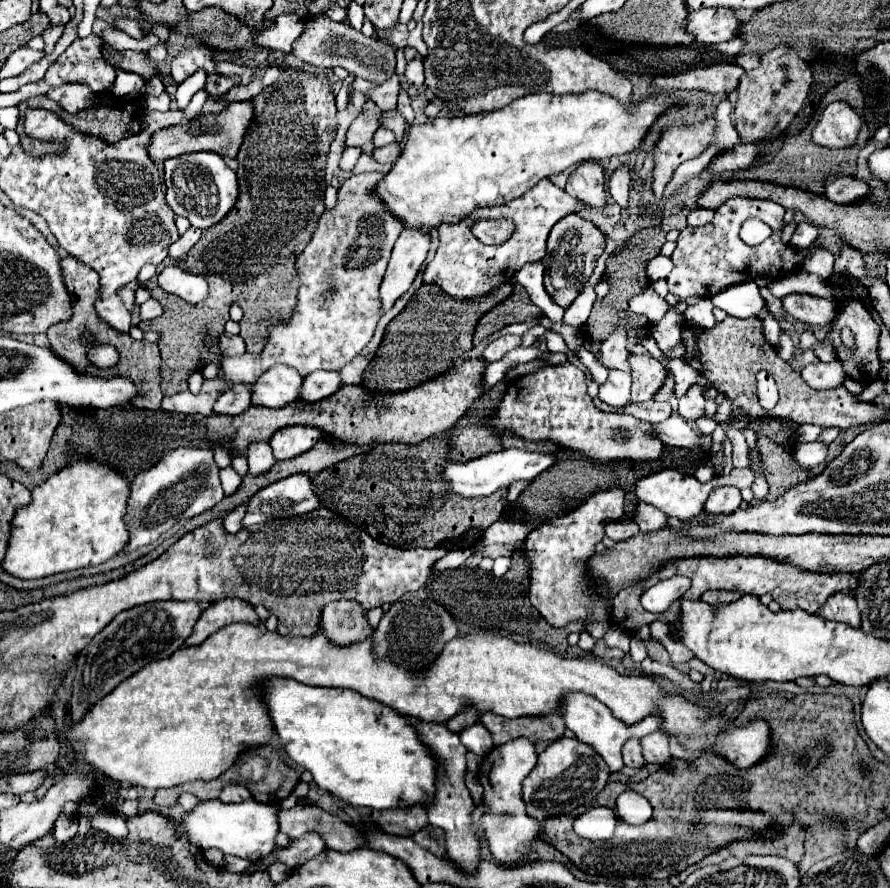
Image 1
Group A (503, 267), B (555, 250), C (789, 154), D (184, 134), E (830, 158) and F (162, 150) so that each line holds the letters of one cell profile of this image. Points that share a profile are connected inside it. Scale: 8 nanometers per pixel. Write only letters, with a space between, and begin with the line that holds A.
A
B
C E
D F

